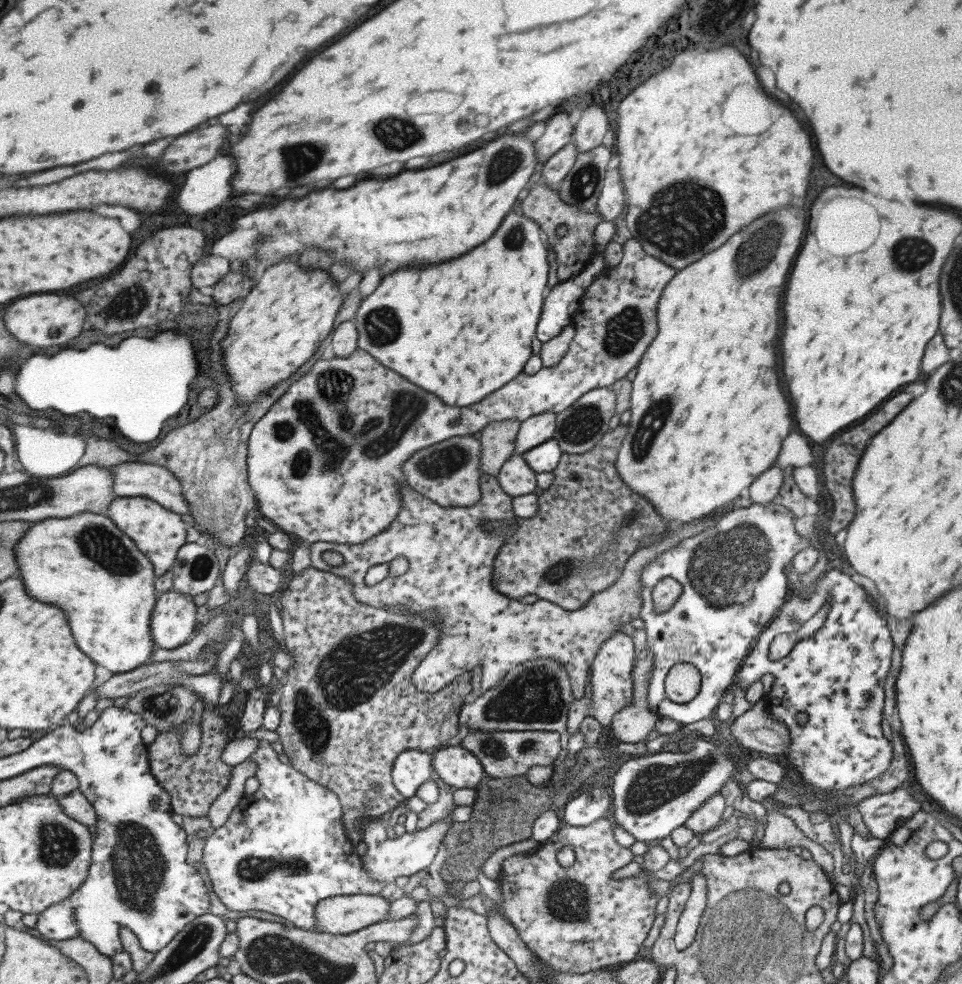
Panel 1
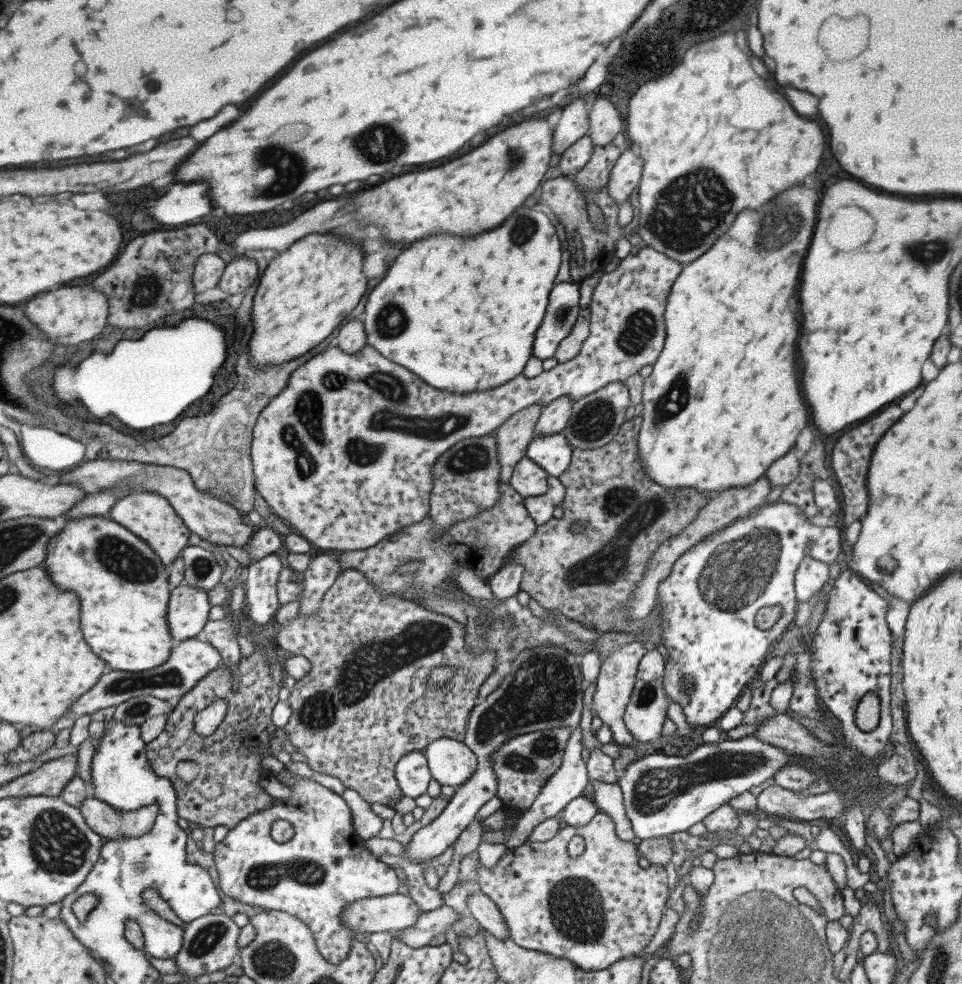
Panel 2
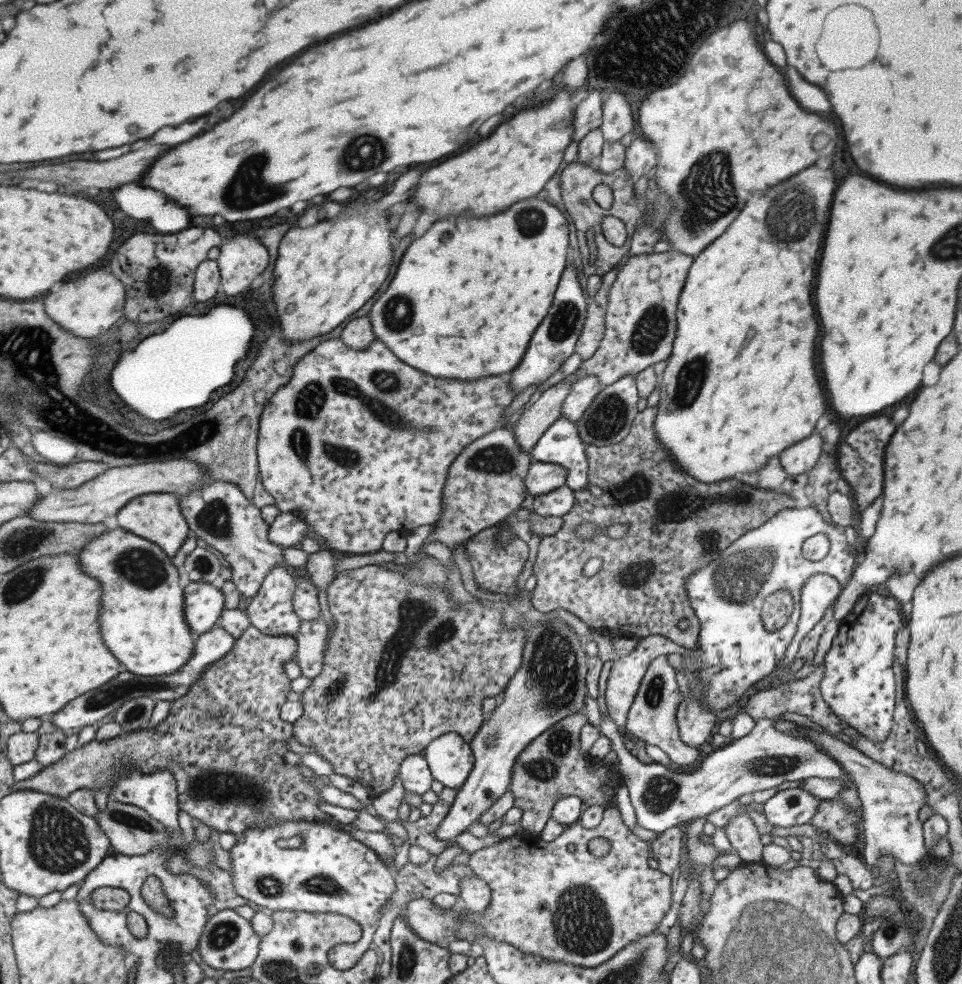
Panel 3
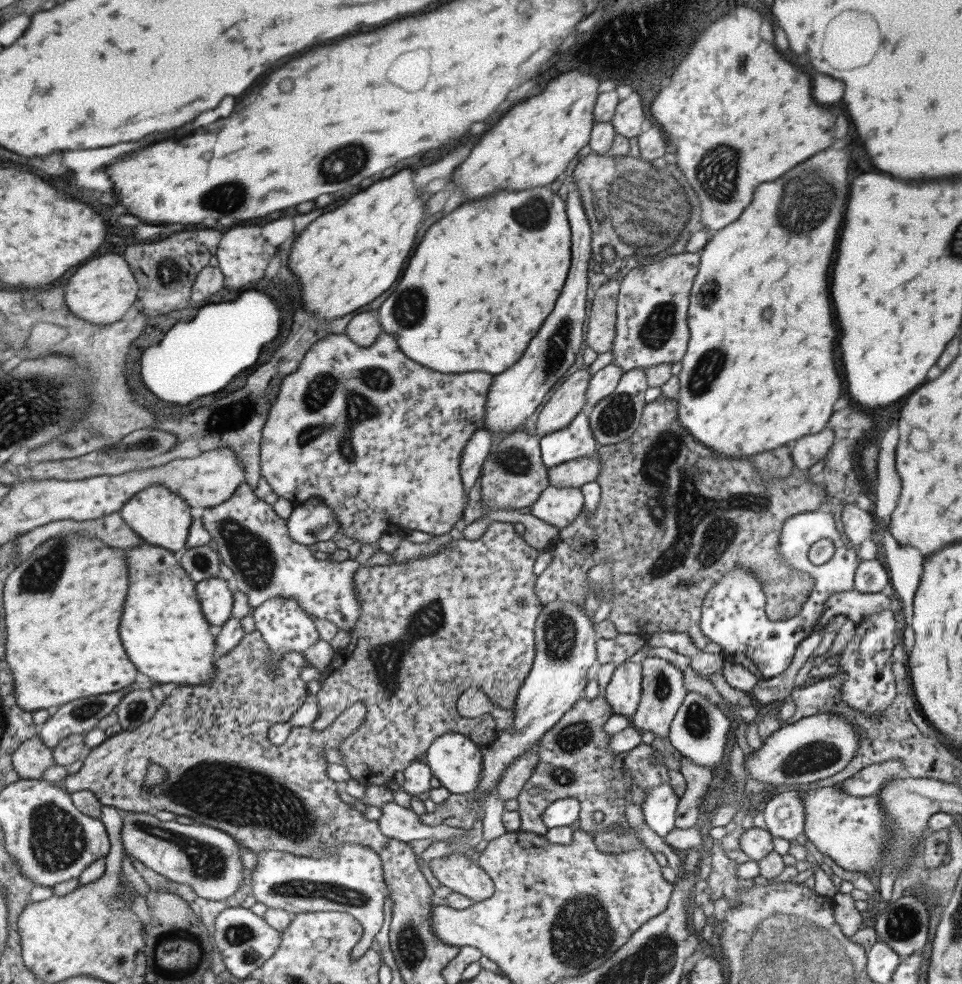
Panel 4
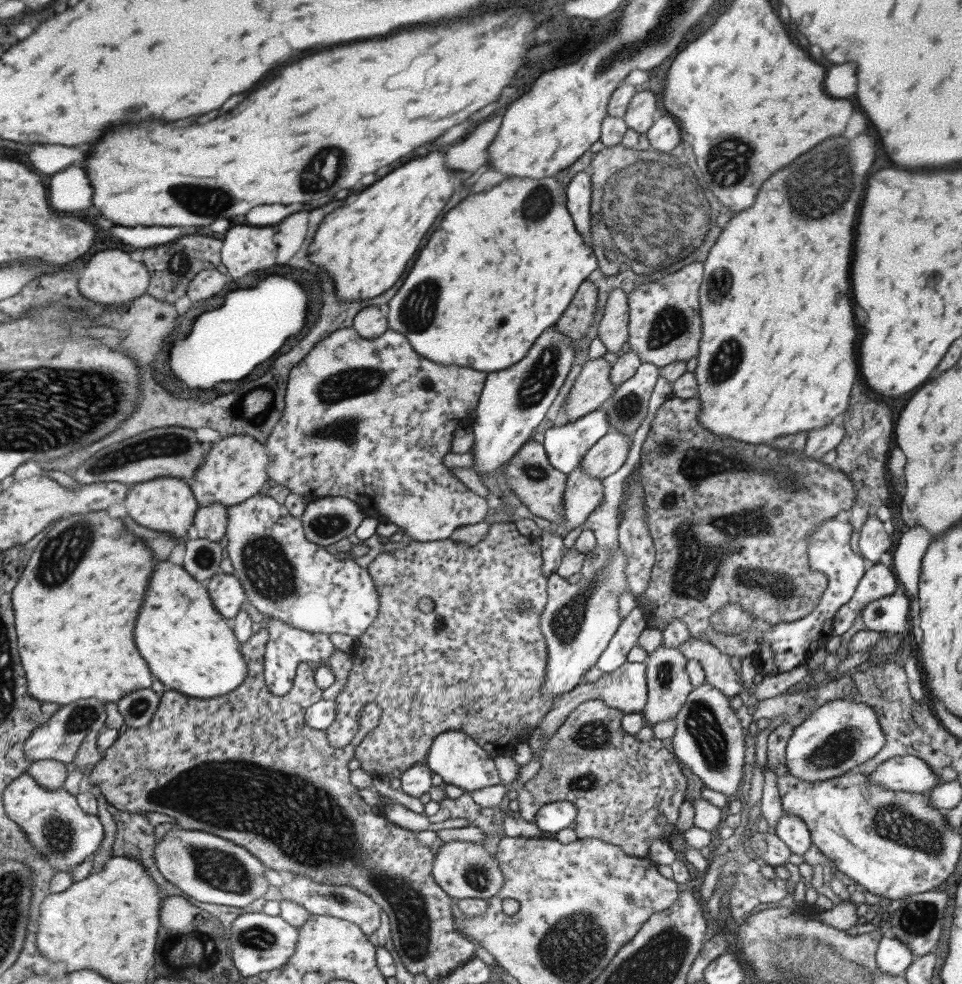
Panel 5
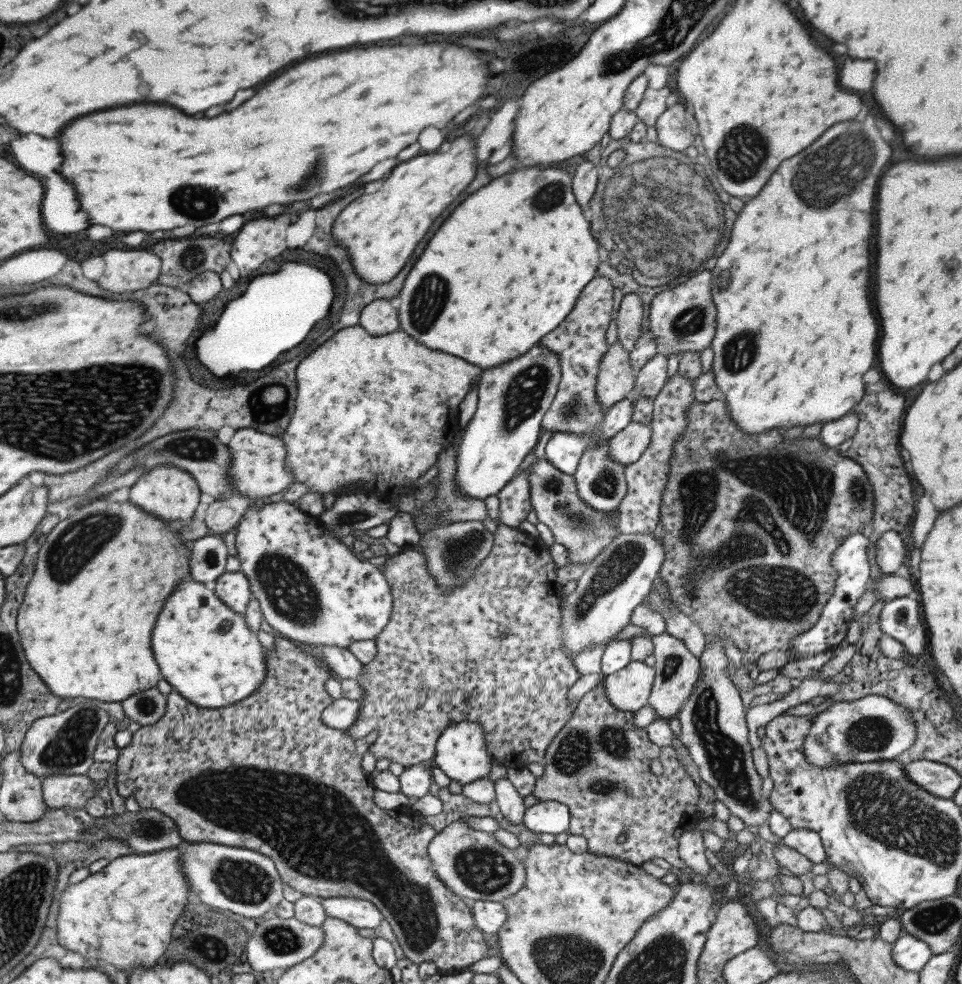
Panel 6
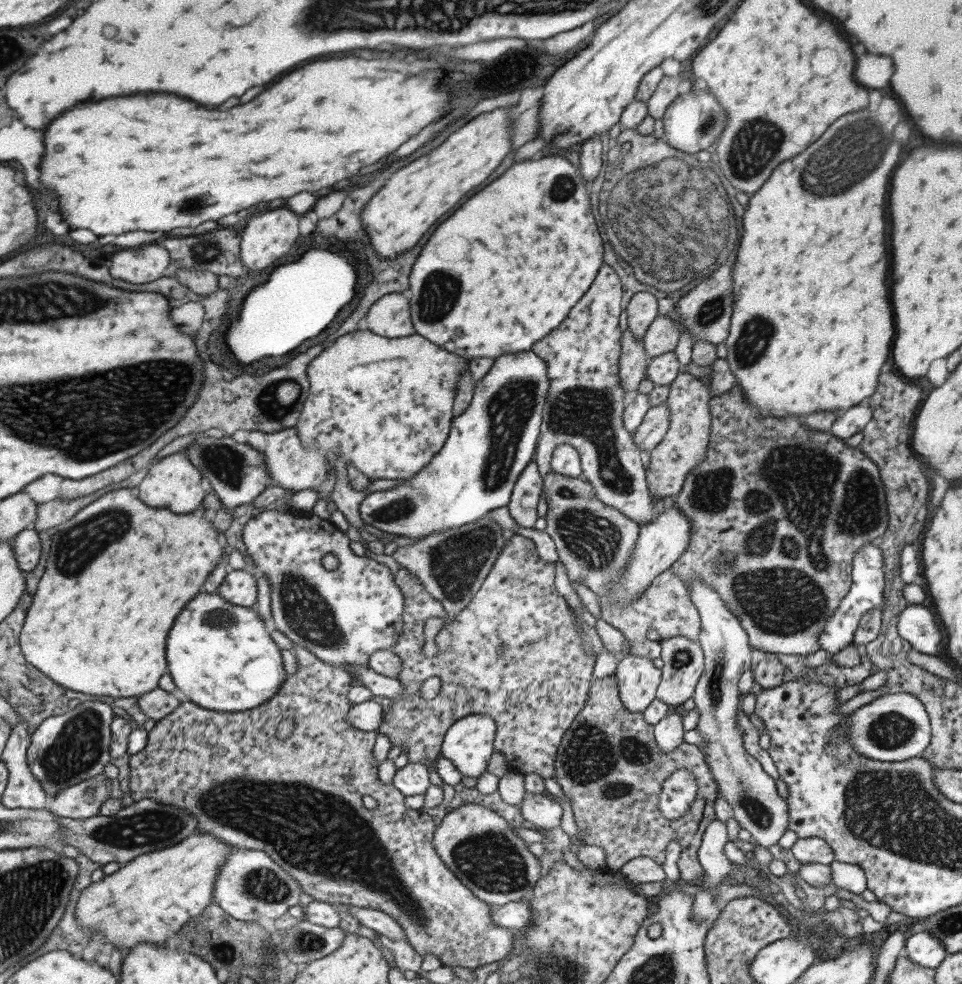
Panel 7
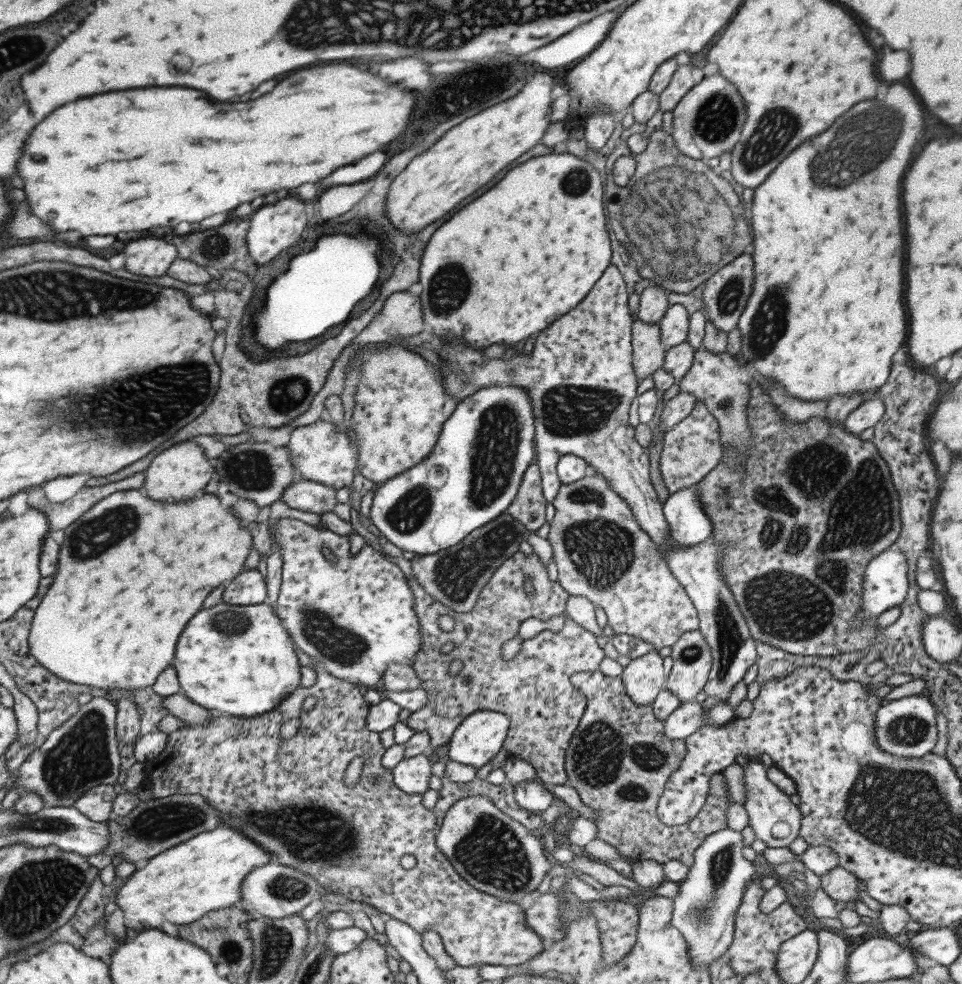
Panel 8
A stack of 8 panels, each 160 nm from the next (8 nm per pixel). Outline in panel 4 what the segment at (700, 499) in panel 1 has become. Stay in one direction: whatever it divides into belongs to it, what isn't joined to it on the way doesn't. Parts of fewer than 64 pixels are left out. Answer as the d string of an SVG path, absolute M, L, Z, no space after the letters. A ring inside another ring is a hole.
M823 150L815 156L811 156L809 160L797 164L795 168L791 168L781 178L767 182L767 184L759 184L753 192L753 200L739 214L739 218L733 224L721 228L698 252L697 275L691 286L686 314L689 340L687 340L685 354L680 360L681 369L677 374L679 390L677 390L676 419L678 424L699 444L714 450L717 454L734 458L751 458L760 452L791 444L793 440L800 439L807 434L819 432L825 428L829 417L833 414L833 404L836 404L837 398L841 394L841 376L839 376L839 368L837 368L837 358L833 358L837 330L835 330L835 322L833 322L833 314L831 314L827 276L829 276L829 264L831 264L831 258L835 252L843 204L847 198L847 164L849 164L847 152Z

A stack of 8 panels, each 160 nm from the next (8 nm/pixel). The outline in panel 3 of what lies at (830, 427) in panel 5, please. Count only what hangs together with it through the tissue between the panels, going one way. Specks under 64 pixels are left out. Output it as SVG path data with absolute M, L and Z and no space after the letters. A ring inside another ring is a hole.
M812 433L799 442L788 446L778 454L782 471L789 477L806 473L816 463L821 452L821 437Z

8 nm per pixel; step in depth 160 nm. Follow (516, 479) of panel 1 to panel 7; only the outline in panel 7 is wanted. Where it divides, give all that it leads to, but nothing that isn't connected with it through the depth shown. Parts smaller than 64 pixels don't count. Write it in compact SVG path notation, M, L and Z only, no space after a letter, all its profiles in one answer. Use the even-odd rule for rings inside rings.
M665 404L651 407L632 434L632 443L639 451L650 451L663 438L668 426L669 411Z

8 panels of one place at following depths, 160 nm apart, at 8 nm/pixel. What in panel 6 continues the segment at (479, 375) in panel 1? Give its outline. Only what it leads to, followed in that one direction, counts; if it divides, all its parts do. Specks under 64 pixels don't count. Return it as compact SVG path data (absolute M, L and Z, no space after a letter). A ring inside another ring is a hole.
M557 164L538 167L523 167L525 170L503 174L501 178L491 180L487 186L475 190L471 196L467 196L451 214L449 218L439 226L439 230L431 236L425 250L413 264L411 272L405 276L403 288L399 292L399 308L397 308L398 326L413 341L424 345L431 350L437 350L459 356L469 364L480 369L491 368L503 364L508 360L525 354L529 348L539 343L539 340L554 331L557 325L569 315L571 308L577 301L577 296L595 276L598 268L599 258L597 257L597 240L592 236L591 222L583 218L579 206L575 204L576 197L572 193L572 178L565 169L558 169Z

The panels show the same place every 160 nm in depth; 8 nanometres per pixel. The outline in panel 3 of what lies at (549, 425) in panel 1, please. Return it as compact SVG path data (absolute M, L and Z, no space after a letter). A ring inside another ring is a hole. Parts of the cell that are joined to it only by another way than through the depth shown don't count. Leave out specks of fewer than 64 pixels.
M585 376L577 379L571 384L563 404L561 404L561 417L575 422L585 408L591 404L591 400L595 400L595 396L603 388L598 383L596 376Z

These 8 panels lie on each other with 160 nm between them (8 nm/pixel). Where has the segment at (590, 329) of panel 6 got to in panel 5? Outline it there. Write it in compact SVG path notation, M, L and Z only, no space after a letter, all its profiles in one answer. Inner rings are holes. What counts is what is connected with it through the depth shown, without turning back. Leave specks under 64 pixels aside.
M585 280L571 302L568 308L565 308L563 314L556 322L557 332L567 336L577 348L579 340L582 340L587 333L589 322L593 320L593 314L597 307L597 289L595 285Z

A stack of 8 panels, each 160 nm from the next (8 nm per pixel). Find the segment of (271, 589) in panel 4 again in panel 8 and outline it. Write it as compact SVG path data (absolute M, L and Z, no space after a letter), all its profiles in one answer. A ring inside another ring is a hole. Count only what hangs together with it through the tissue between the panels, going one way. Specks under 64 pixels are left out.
M282 518L276 520L272 524L272 533L270 534L270 547L277 547L281 557L281 574L280 574L280 587L278 590L278 595L276 598L276 603L273 606L276 616L279 617L281 624L284 624L288 636L293 642L295 648L299 648L301 652L307 654L310 658L315 660L315 662L325 669L329 674L335 676L335 678L344 680L345 682L351 684L364 684L367 687L373 686L382 678L382 672L388 664L391 663L401 663L409 665L414 661L414 656L419 650L420 646L420 628L418 627L417 617L414 613L413 608L413 595L411 590L409 590L406 578L403 573L399 571L397 565L383 557L383 553L379 550L375 550L368 545L364 545L358 554L349 554L349 548L351 542L348 540L347 536L341 536L339 533L331 532L324 527L314 527L310 524L301 522L300 520L293 518ZM327 548L330 550L333 556L335 556L334 561L327 561L323 555L321 555L321 550Z

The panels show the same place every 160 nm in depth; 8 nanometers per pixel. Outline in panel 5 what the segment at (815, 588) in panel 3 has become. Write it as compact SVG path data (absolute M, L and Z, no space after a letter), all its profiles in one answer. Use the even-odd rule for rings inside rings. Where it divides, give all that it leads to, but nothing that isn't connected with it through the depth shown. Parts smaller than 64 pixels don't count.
M895 592L871 601L859 611L858 615L866 630L891 633L899 636L900 640L903 633L911 638L908 624L908 598L904 594Z

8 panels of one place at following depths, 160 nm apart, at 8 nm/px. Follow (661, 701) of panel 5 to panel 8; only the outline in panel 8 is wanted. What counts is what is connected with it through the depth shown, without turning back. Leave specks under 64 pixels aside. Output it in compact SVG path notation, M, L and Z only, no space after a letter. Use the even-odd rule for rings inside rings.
M698 630L679 635L670 648L672 666L664 688L685 703L693 700L706 683L712 659L710 650Z

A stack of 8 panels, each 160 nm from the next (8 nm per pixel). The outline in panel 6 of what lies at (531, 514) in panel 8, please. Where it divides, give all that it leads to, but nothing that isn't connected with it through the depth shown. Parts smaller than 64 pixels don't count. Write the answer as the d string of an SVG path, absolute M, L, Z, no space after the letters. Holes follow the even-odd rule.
M528 469L511 478L497 492L496 497L500 522L505 526L517 528L532 509L529 498Z

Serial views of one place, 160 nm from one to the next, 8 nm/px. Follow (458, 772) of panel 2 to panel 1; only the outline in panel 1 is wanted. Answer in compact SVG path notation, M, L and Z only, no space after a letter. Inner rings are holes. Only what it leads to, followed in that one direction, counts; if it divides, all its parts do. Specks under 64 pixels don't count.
M458 744L432 750L430 755L432 772L453 790L474 789L484 777L477 758Z

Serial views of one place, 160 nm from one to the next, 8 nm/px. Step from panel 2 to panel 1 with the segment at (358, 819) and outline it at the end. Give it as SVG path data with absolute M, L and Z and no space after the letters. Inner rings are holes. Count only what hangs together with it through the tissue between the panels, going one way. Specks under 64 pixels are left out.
M449 812L447 817L441 819L439 823L433 823L425 829L419 829L413 833L405 833L395 839L390 839L386 836L384 824L380 819L362 820L357 825L362 841L365 842L366 846L365 853L360 856L362 868L381 885L393 883L397 876L411 876L411 874L423 870L431 862L439 859L442 850L441 844L443 844L444 836L449 832L452 823L451 812Z

